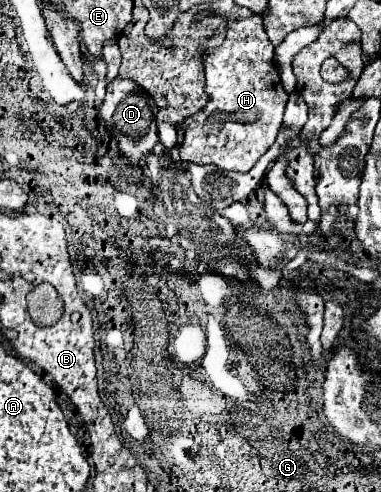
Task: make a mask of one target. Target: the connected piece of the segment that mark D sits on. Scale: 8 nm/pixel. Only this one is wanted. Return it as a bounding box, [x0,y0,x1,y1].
[100,77,158,161]

